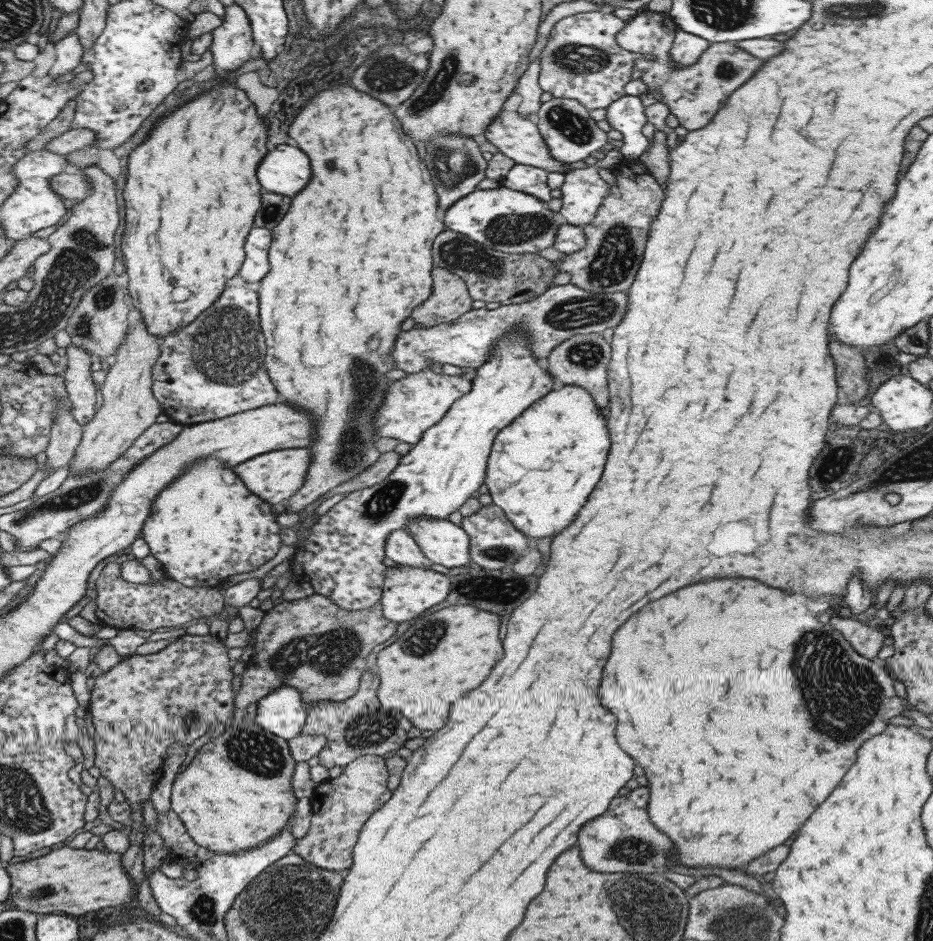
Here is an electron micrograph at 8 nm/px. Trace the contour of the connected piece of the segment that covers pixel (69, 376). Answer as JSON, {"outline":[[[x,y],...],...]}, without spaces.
{"outline":[[[72,345],[67,346],[65,350],[63,361],[66,362],[67,369],[61,376],[64,379],[67,399],[72,405],[70,414],[77,423],[84,425],[93,418],[98,405],[99,391],[90,376],[90,365],[94,359]]]}

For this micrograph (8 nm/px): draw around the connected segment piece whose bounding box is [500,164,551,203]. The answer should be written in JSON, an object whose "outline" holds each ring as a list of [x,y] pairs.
{"outline":[[[513,165],[500,180],[501,186],[531,194],[543,202],[551,199],[551,189],[547,187],[547,171],[527,165]]]}

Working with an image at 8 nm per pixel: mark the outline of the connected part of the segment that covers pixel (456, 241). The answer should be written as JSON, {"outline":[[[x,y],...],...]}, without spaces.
{"outline":[[[442,230],[433,242],[433,266],[457,275],[465,284],[472,300],[497,302],[501,305],[519,304],[539,296],[551,287],[557,269],[551,261],[536,254],[507,254],[473,242],[468,236]]]}

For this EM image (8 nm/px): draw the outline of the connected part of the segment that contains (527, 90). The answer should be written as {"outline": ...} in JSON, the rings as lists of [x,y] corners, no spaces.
{"outline":[[[539,55],[528,64],[525,72],[518,78],[513,92],[521,95],[521,103],[516,109],[519,115],[529,115],[539,109],[539,96],[542,93],[537,82],[539,74]]]}

